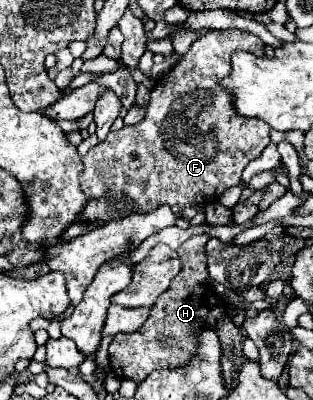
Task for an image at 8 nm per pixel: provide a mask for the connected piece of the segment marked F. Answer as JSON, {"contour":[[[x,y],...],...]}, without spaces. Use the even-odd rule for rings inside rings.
{"contour":[[[215,30],[198,38],[180,62],[160,76],[158,86],[150,94],[146,118],[136,126],[124,126],[118,132],[110,132],[104,142],[82,156],[84,170],[80,172],[80,186],[88,196],[88,204],[78,214],[78,222],[100,228],[108,224],[108,220],[112,222],[136,212],[152,212],[164,204],[176,208],[208,206],[218,200],[226,188],[242,182],[242,170],[270,144],[270,126],[256,118],[236,116],[228,102],[228,92],[220,90],[218,82],[228,74],[234,50],[250,50],[252,54],[264,56],[264,42],[243,30]]]}

